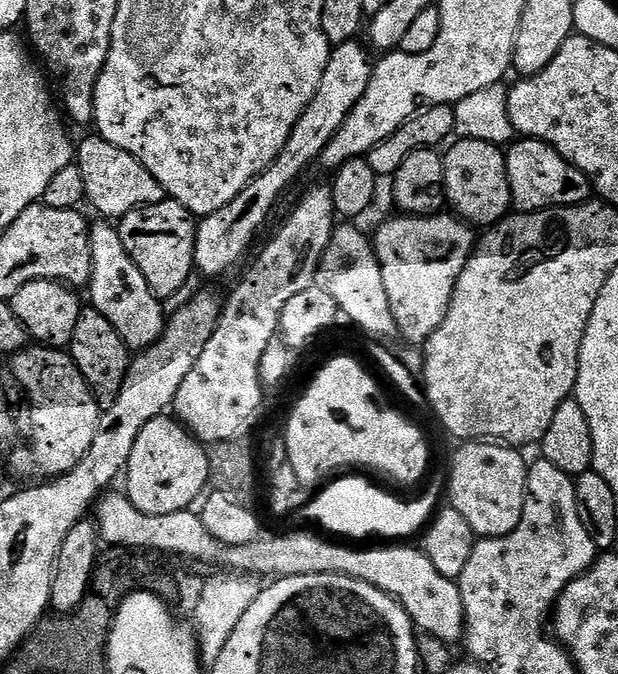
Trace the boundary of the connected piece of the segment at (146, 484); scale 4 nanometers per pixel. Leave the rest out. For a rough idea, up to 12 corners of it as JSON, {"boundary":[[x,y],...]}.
{"boundary":[[165,414],[138,434],[126,495],[151,516],[191,509],[208,452]]}

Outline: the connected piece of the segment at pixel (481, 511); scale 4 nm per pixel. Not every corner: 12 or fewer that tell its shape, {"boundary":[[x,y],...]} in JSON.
{"boundary":[[504,442],[459,445],[451,507],[480,538],[522,522],[529,461]]}

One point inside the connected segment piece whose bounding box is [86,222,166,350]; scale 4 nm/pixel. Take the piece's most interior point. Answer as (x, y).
(118, 291)

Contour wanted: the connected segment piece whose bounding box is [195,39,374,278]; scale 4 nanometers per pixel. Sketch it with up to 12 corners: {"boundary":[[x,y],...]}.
{"boundary":[[359,39],[328,53],[322,82],[274,162],[203,217],[196,263],[224,276],[288,187],[319,161],[366,94]]}

